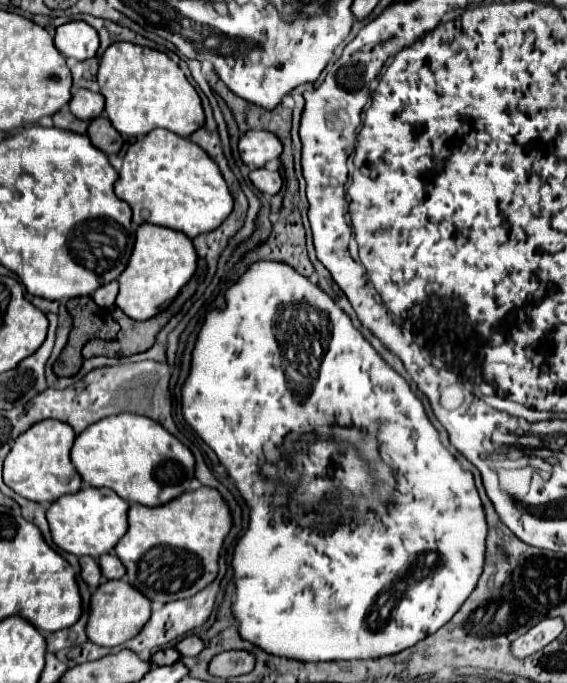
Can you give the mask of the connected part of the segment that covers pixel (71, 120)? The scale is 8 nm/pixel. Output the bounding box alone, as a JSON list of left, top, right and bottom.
[54,107,88,135]

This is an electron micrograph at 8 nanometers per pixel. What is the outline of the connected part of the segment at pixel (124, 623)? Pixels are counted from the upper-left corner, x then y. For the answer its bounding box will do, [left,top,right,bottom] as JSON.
[86,579,150,647]

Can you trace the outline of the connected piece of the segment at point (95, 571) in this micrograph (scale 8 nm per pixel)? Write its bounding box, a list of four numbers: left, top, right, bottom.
[80,557,102,591]

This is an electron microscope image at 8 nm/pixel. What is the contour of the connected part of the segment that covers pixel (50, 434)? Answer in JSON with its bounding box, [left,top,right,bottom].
[2,419,82,505]

